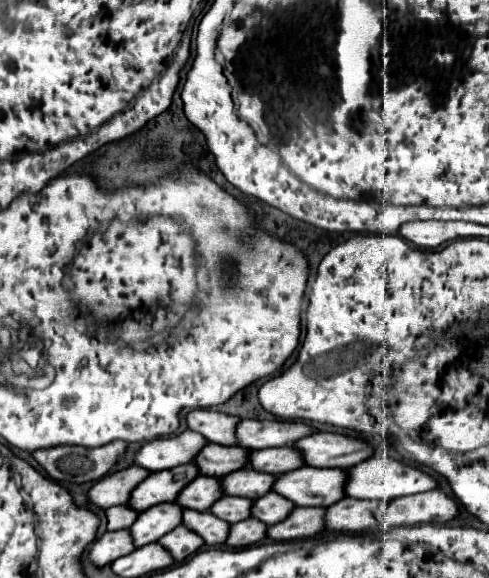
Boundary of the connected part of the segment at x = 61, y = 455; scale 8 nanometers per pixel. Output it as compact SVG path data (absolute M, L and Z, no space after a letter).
M116 440L98 448L84 448L84 446L54 446L54 448L38 448L32 452L32 458L46 470L46 474L56 480L56 482L96 482L102 476L106 476L110 472L110 468L114 466L114 462L118 460L118 456L124 452L126 442Z

